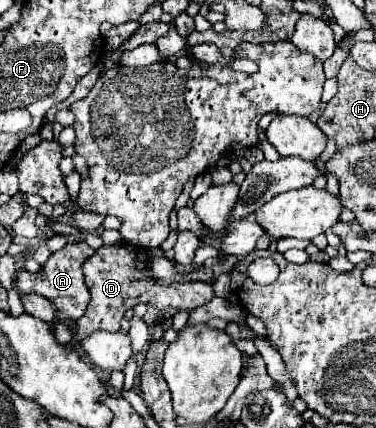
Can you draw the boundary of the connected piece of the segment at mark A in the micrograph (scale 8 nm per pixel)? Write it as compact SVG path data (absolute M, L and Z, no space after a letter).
M75 242L75 244L67 244L65 248L61 248L59 252L51 254L51 258L43 264L43 270L39 274L31 274L27 270L19 272L17 278L17 288L19 292L27 294L27 292L35 292L41 294L45 298L51 300L51 304L57 308L61 318L69 318L69 320L79 320L89 304L89 288L85 284L85 276L83 276L83 262L91 256L93 248L89 248L85 242Z

